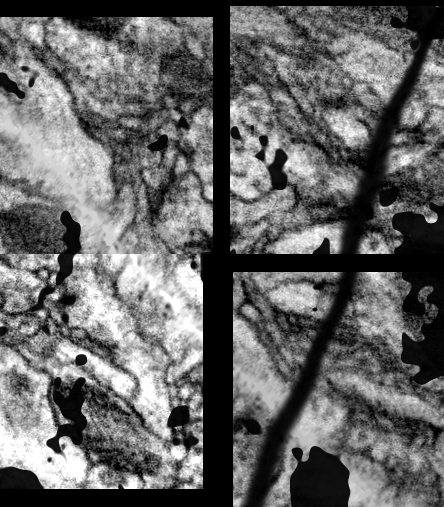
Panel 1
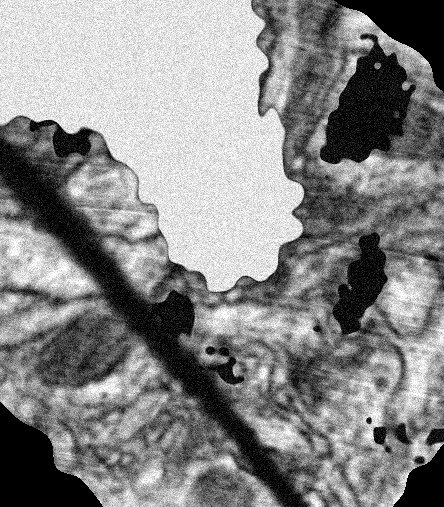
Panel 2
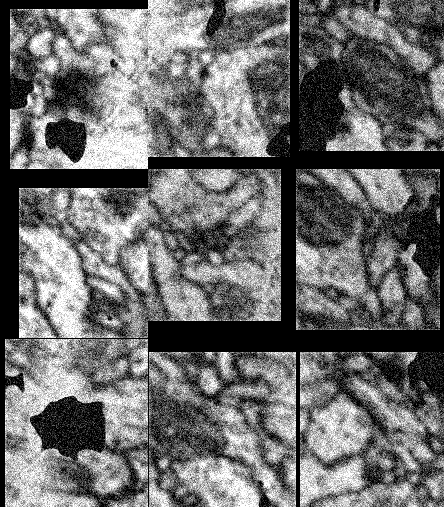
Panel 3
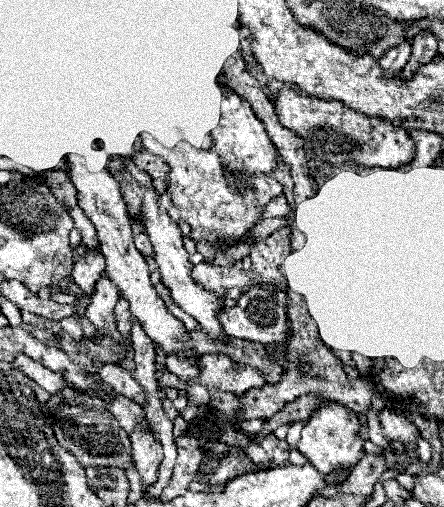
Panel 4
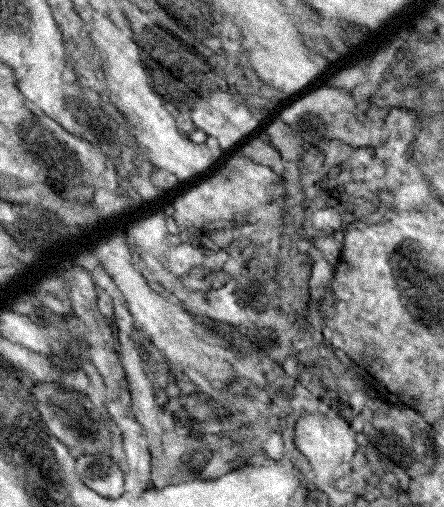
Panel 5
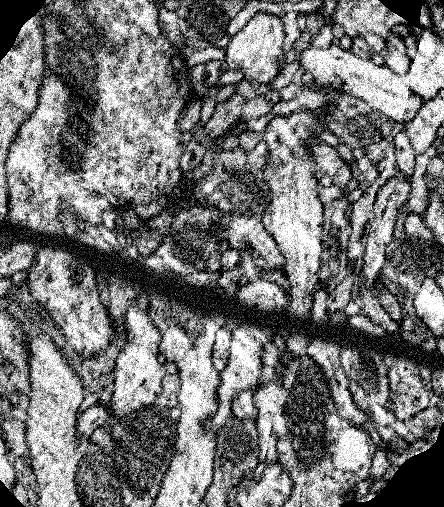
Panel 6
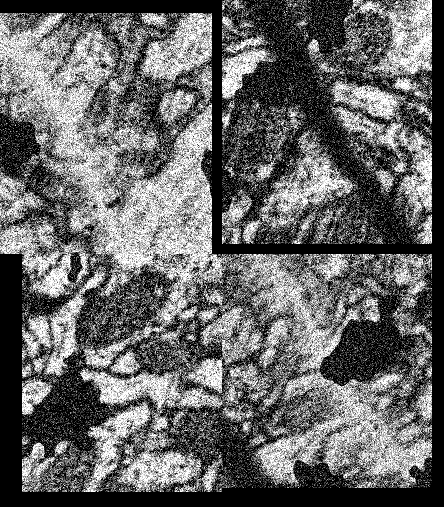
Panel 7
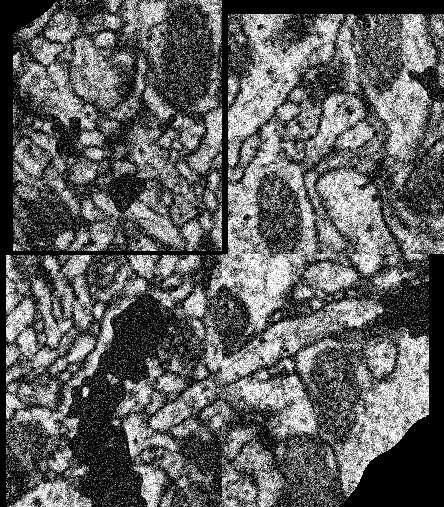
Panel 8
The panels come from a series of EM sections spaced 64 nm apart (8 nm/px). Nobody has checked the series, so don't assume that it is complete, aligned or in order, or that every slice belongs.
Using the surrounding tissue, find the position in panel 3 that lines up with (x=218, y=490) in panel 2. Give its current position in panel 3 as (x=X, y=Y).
(x=311, y=59)

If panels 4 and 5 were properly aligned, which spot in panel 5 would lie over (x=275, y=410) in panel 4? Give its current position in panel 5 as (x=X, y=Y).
(x=268, y=401)

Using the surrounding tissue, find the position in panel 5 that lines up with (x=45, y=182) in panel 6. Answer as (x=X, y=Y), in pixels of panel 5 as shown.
(x=409, y=223)

